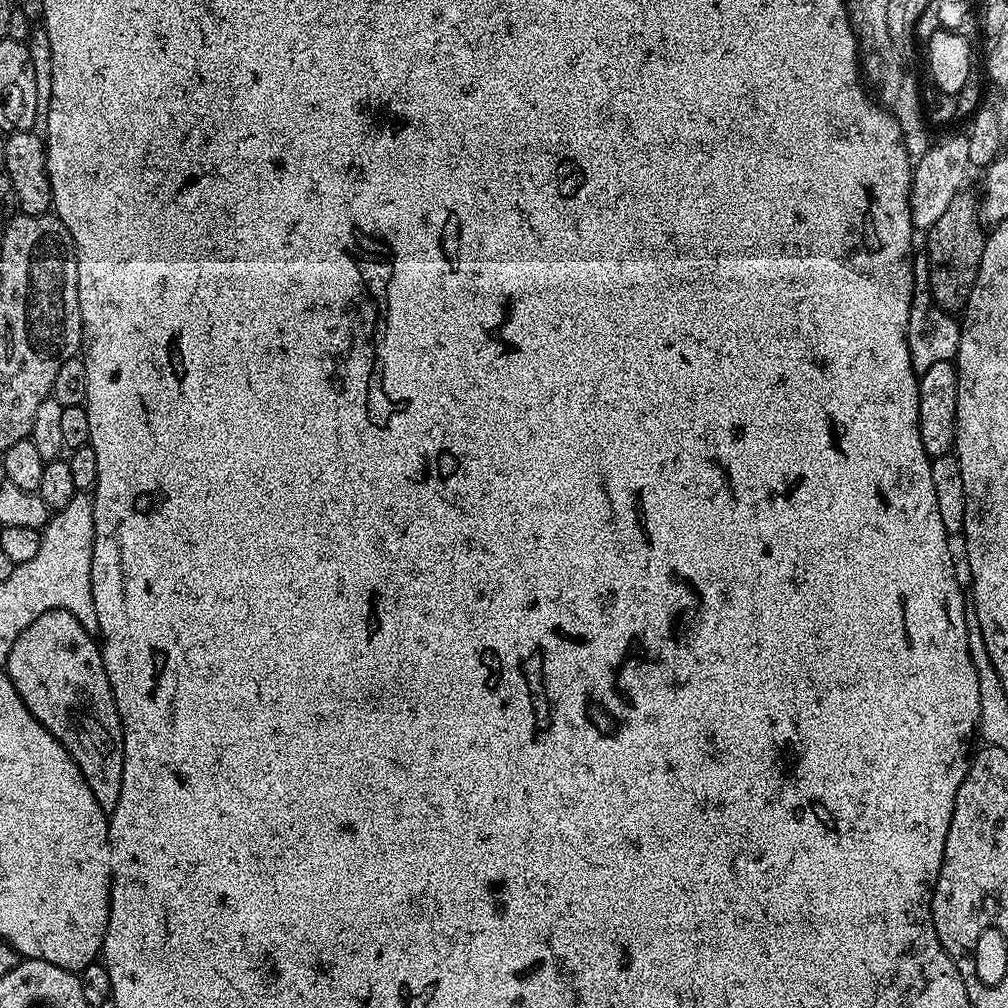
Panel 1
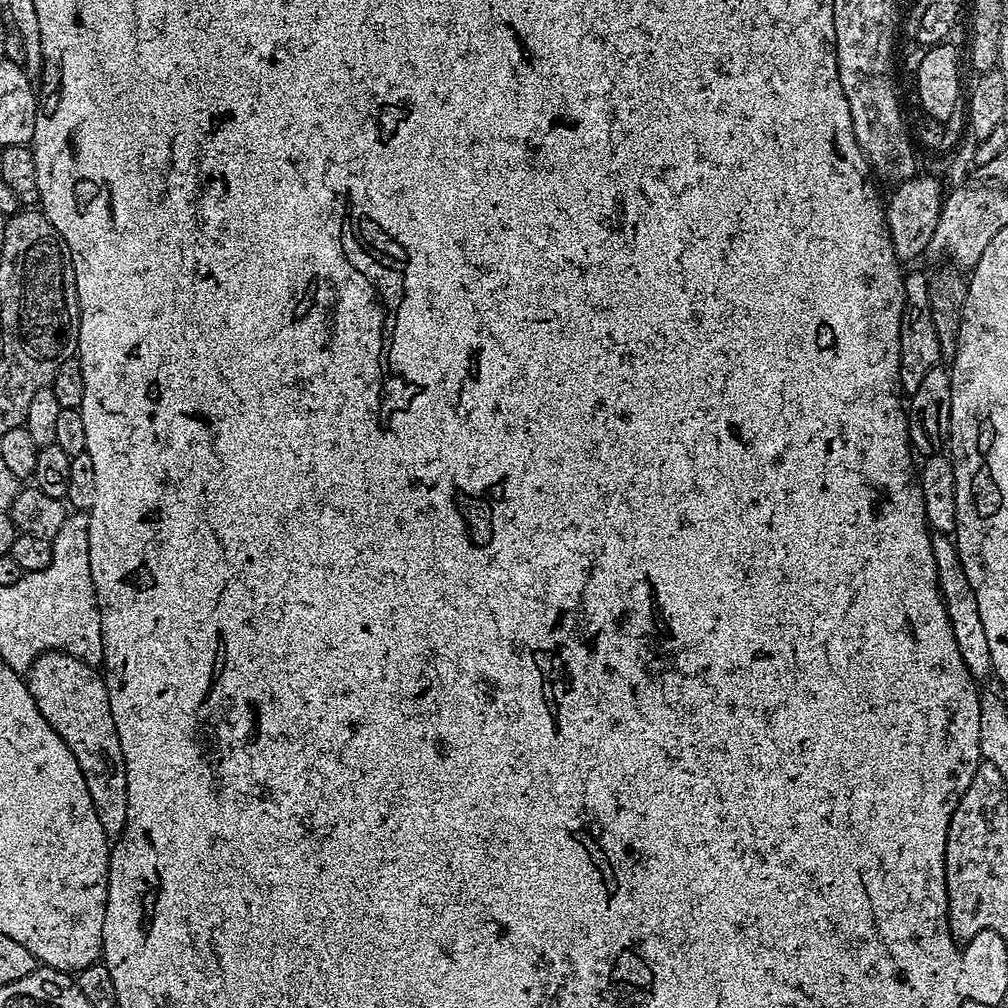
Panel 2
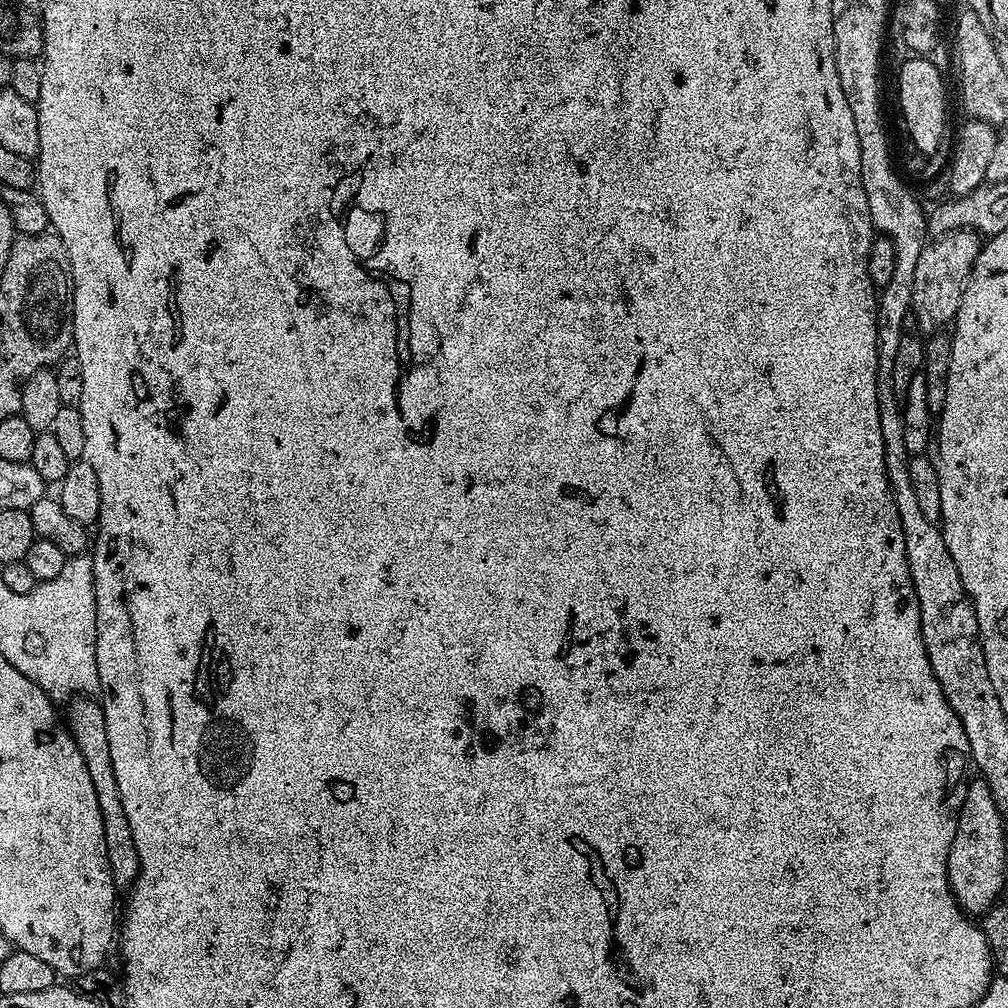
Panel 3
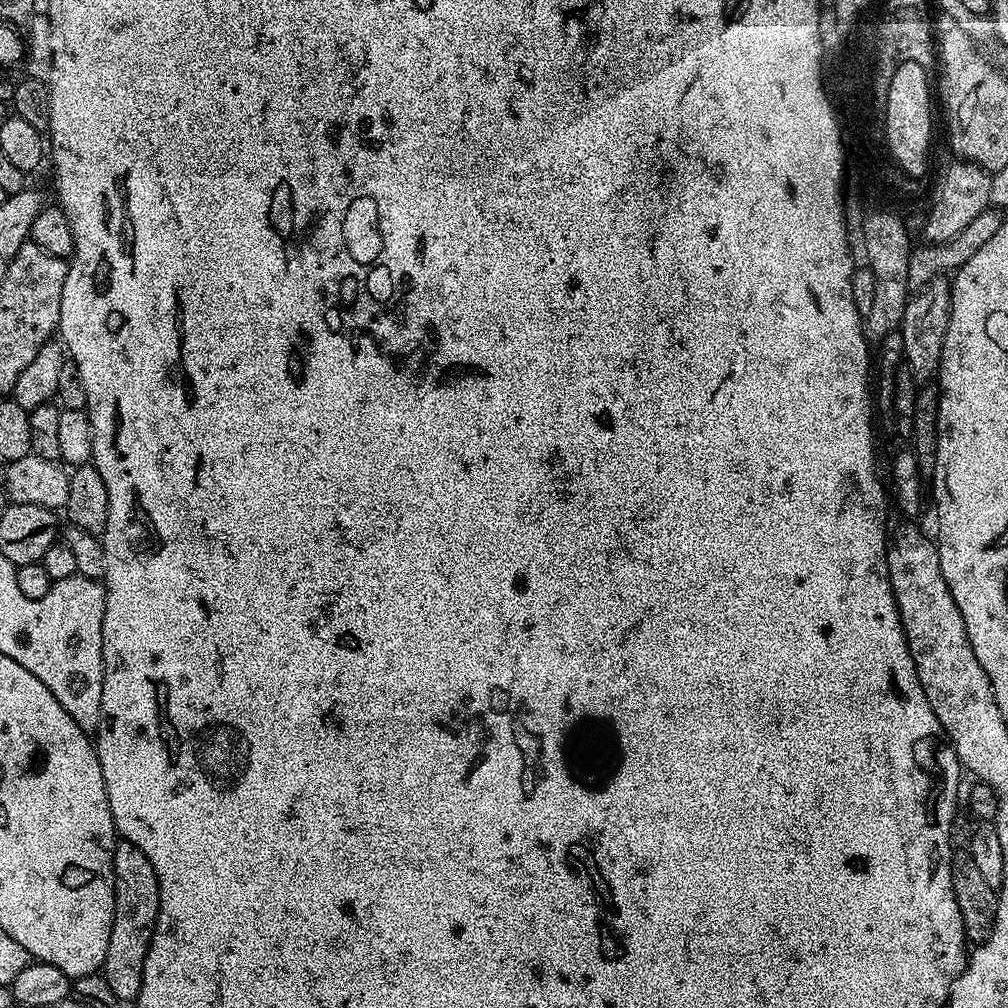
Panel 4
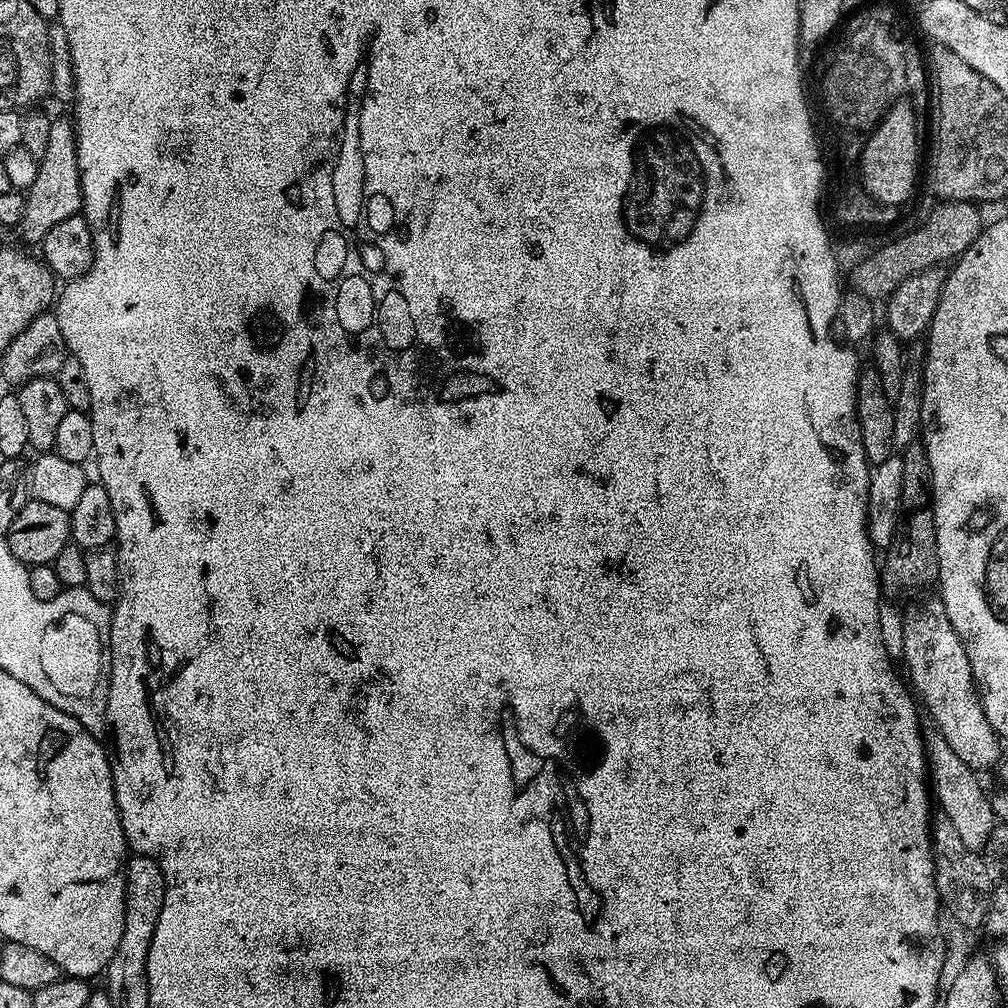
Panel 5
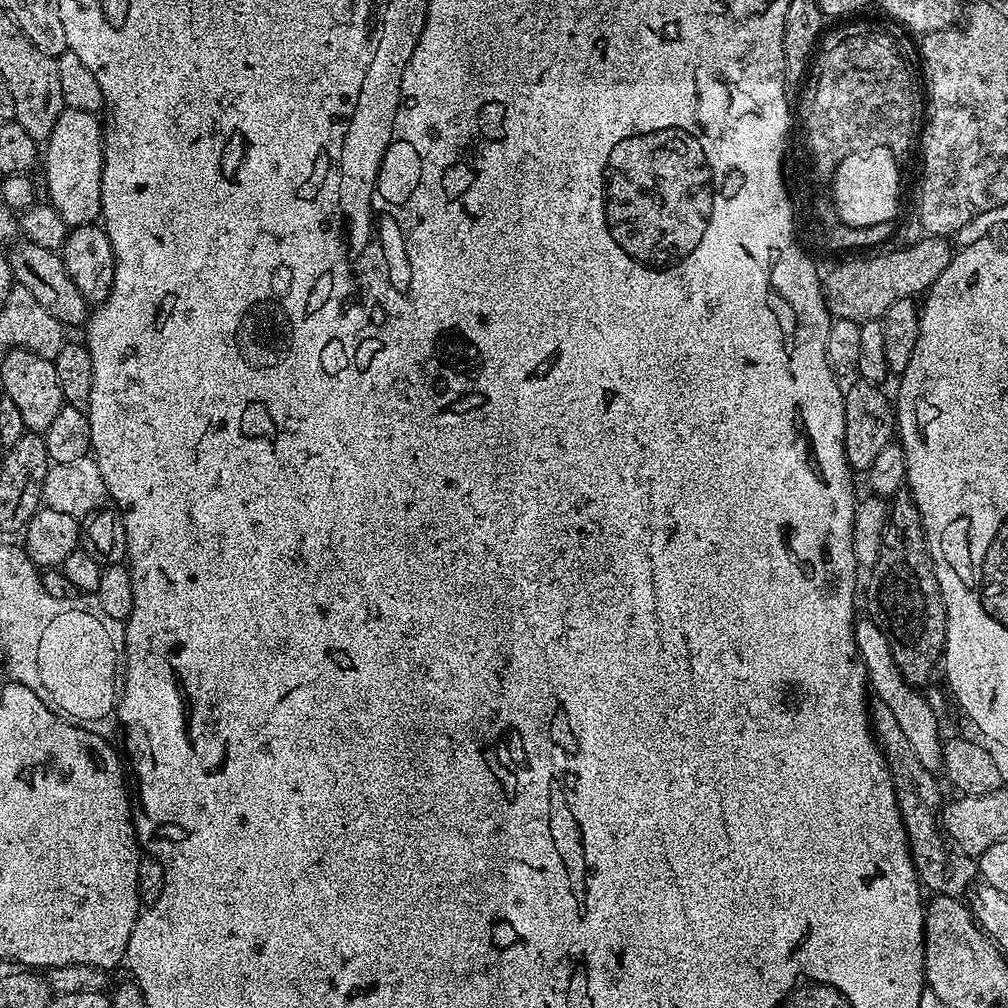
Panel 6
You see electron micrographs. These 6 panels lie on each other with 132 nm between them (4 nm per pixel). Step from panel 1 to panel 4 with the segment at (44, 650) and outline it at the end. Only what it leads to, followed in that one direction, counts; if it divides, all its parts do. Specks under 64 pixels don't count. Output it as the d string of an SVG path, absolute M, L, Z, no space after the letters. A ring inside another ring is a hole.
M121 839L112 855L114 886L114 922L110 930L110 946L106 946L106 958L102 974L110 982L110 990L118 994L122 1002L135 1001L138 990L142 990L142 970L146 954L150 950L152 932L156 929L156 919L160 913L160 883L150 858L138 850L130 841Z

